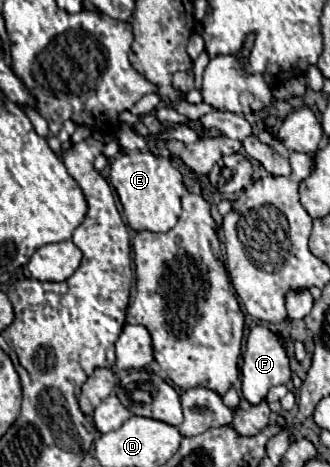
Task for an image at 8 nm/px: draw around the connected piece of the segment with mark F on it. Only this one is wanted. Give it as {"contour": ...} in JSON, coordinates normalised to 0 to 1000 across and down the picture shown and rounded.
{"contour":[[[800,696],[764,700],[745,726],[745,752],[733,760],[733,842],[745,859],[776,867],[806,850],[818,829],[867,824],[873,816],[879,816],[879,777],[873,777],[867,747],[848,739],[836,713]]]}

